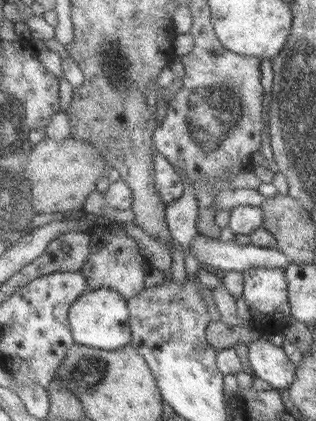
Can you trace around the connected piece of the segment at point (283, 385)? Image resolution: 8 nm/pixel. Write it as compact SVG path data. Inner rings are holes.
M259 338L248 347L248 361L254 375L279 389L290 389L296 381L296 367L283 351L283 347L271 343L271 339Z

